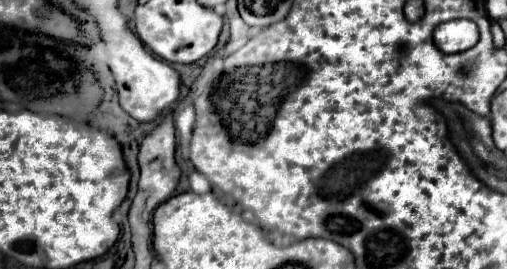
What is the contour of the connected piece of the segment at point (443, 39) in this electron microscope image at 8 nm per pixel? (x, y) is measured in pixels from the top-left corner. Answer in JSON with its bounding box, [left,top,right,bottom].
[434,20,478,54]

